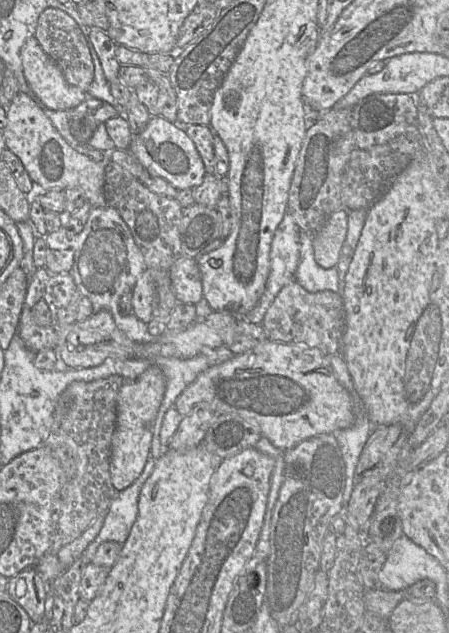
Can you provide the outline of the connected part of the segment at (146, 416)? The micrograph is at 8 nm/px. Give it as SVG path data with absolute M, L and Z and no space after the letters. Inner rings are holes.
M152 365L134 381L125 381L117 395L117 420L111 440L110 476L117 492L131 486L141 475L150 455L153 424L164 397L166 380L162 370Z

